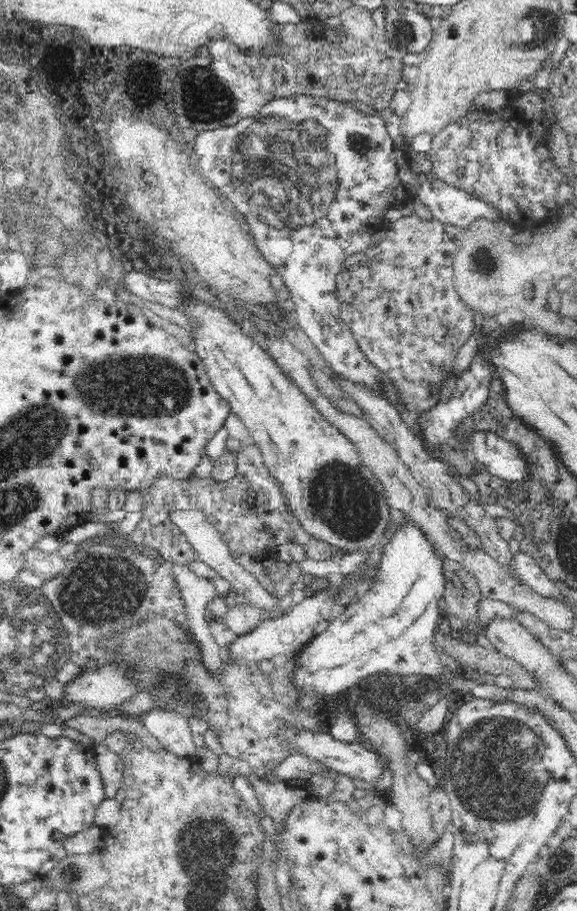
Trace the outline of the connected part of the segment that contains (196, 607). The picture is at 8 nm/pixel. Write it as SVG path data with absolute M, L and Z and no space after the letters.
M171 565L183 602L190 632L200 643L204 663L209 668L216 668L221 663L220 648L207 627L213 611L213 601L218 597L216 585L205 574L196 575L184 566Z

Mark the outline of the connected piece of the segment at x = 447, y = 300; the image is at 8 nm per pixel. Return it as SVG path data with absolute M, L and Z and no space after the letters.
M409 211L400 219L387 223L375 236L375 240L371 246L348 256L342 262L340 272L337 274L336 299L338 299L340 319L350 328L352 334L354 334L356 340L359 342L360 348L369 358L369 361L382 370L388 378L392 378L397 388L409 400L409 404L411 406L417 406L417 410L431 409L440 402L439 394L442 394L442 384L452 374L454 358L458 356L458 349L470 345L479 335L476 320L473 320L473 315L470 314L470 310L466 310L466 307L459 302L458 296L455 296L454 285L452 284L452 268L450 263L454 257L456 246L458 246L461 232L462 230L460 228L450 227L449 223L442 223L436 219L425 221Z

